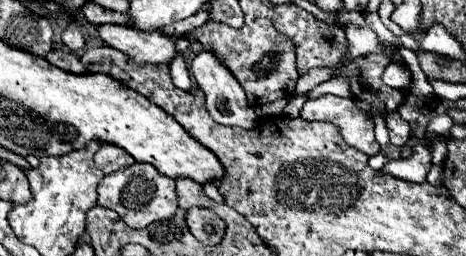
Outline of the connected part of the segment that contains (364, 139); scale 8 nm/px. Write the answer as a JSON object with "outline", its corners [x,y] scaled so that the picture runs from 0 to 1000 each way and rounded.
{"outline":[[[715,367],[667,383],[646,422],[646,461],[697,469],[719,484],[732,508],[740,555],[783,594],[788,609],[809,602],[809,586],[818,578],[805,547],[796,461],[779,430],[770,430],[749,383],[727,383]]]}

